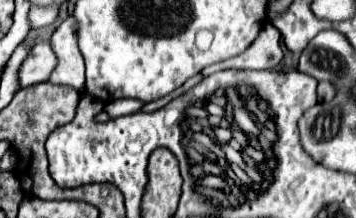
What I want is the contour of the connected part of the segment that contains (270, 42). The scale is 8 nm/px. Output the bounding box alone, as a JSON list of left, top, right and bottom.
[202,26,282,76]

